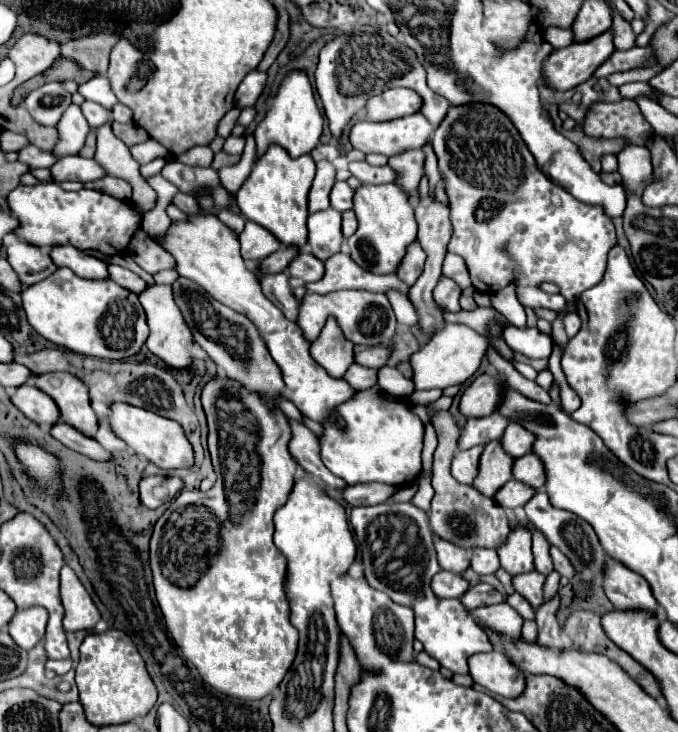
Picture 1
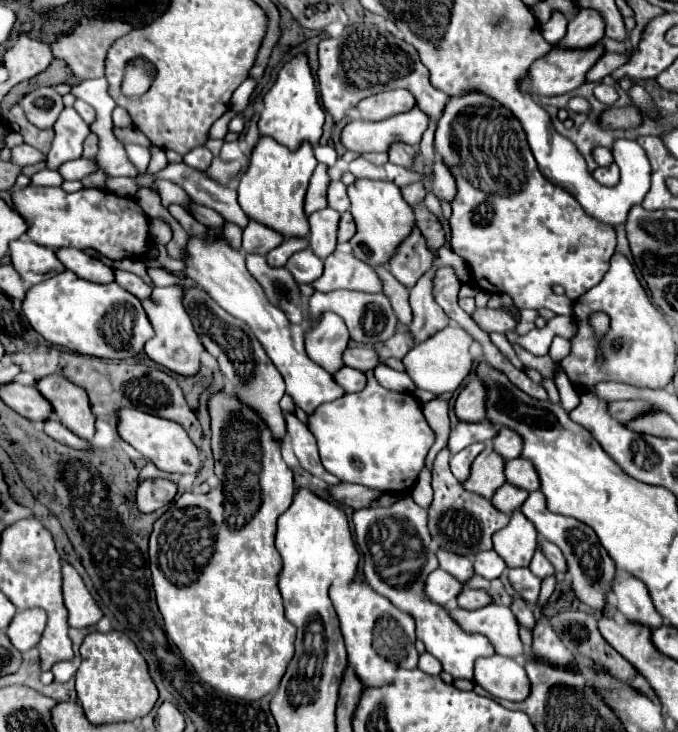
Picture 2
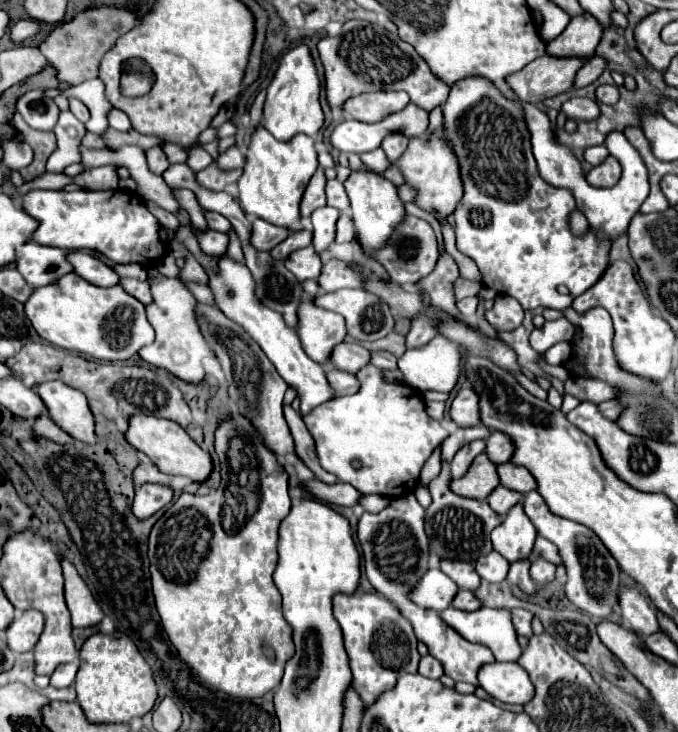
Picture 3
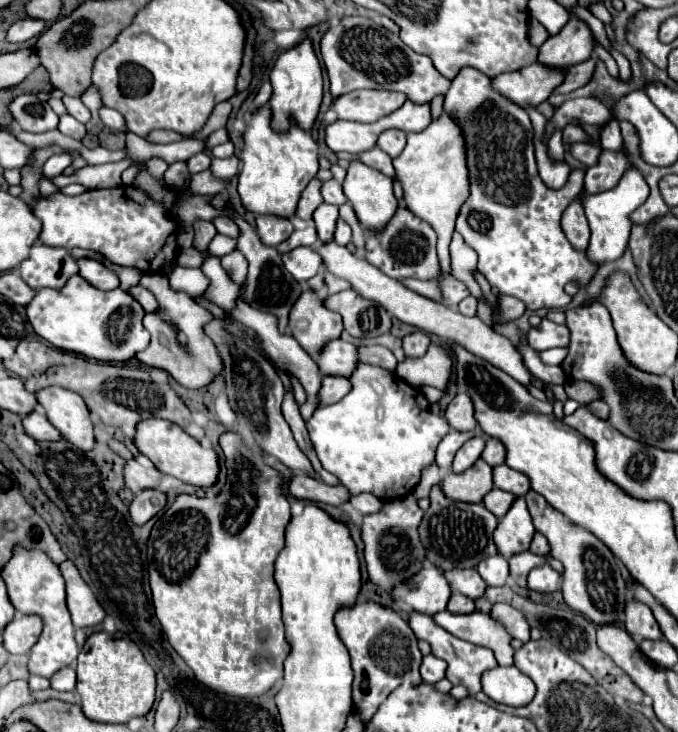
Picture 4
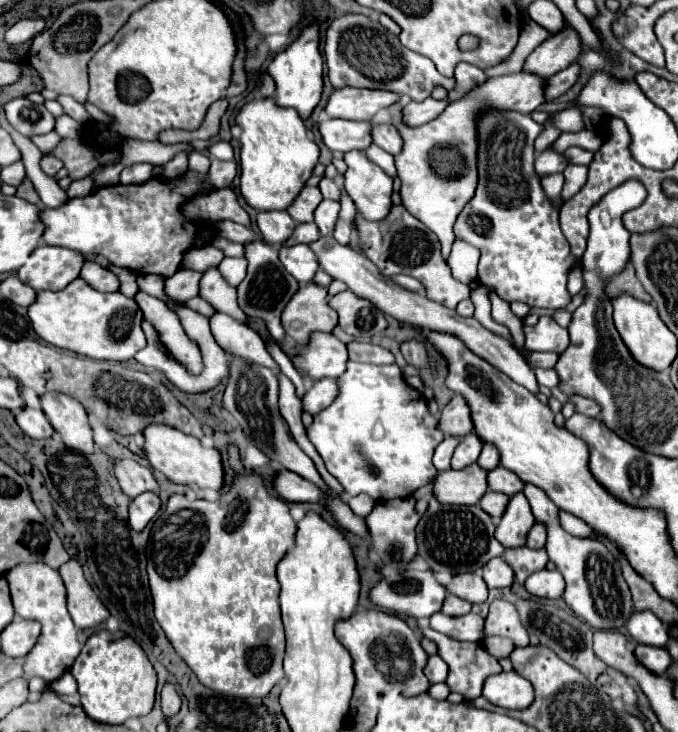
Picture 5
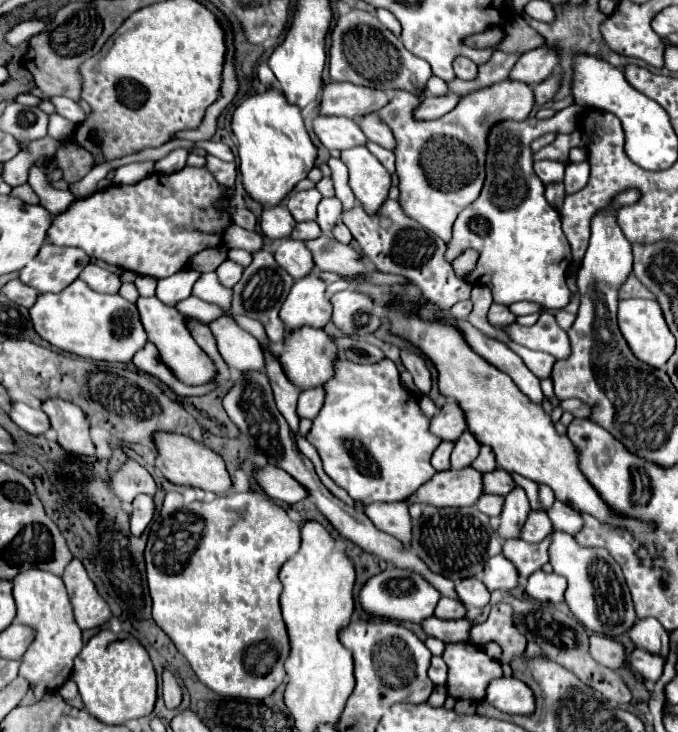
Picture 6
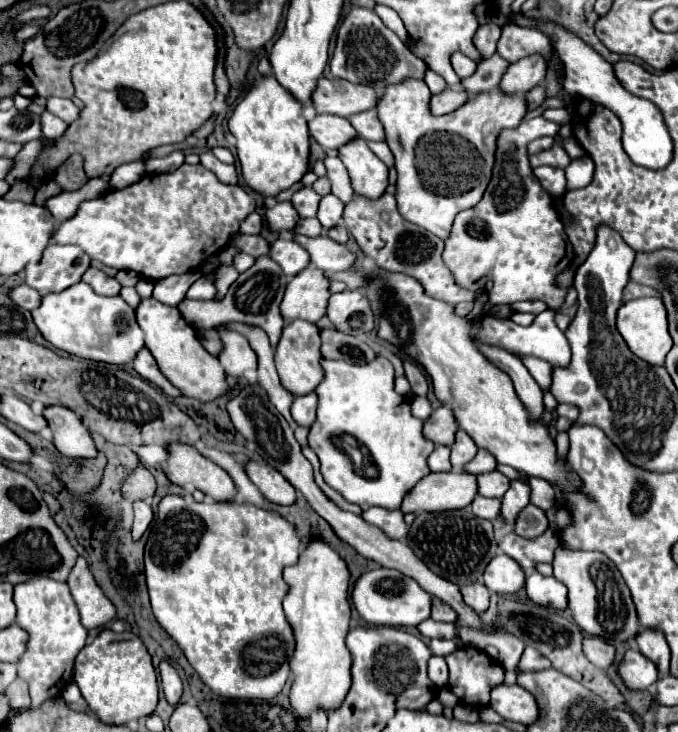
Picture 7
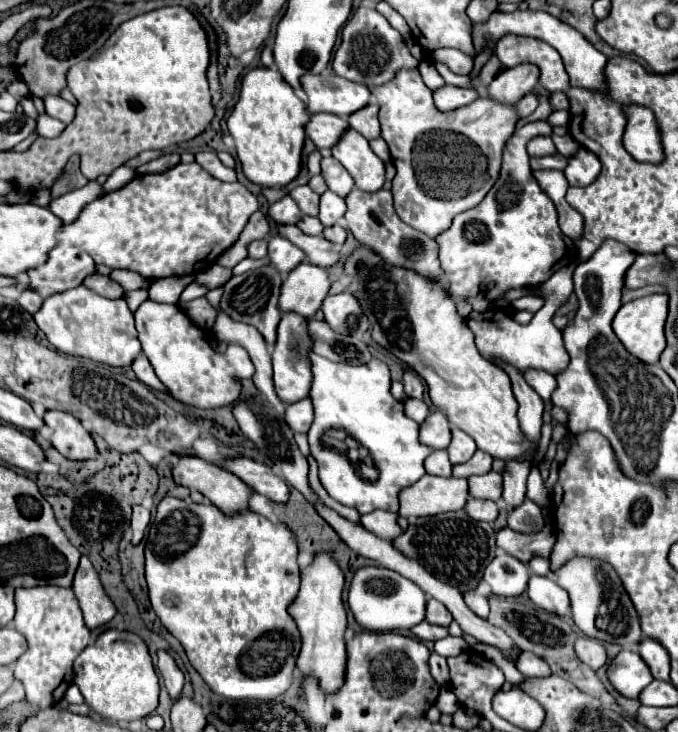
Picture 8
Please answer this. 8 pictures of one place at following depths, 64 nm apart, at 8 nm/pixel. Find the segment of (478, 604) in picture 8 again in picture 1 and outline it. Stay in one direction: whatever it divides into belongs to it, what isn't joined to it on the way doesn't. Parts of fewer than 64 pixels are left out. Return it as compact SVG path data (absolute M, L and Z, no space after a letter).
M438 540L436 552L438 552L438 562L440 562L442 570L454 572L454 574L464 574L470 568L468 552L464 548L458 548L458 546L452 546L450 542Z

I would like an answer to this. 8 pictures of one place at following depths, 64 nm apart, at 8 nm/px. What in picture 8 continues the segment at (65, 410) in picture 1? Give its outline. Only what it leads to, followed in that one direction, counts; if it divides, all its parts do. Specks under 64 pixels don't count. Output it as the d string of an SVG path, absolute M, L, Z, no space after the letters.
M50 410L44 414L44 424L52 430L52 446L68 460L92 460L98 456L92 436L72 414Z

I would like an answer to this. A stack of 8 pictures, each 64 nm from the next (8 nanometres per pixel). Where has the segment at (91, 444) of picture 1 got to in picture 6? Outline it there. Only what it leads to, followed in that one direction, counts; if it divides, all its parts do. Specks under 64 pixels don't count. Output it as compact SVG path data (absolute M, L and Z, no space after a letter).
M12 400L10 404L10 412L8 416L26 432L38 436L38 434L44 434L50 424L48 424L48 416L42 412L42 410L34 410L30 406L26 406L24 402L18 402L18 400Z

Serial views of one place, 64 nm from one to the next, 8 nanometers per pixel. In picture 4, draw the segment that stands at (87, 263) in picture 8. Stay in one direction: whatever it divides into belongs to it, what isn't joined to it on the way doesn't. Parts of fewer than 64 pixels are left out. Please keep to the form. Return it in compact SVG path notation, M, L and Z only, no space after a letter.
M36 244L30 248L30 256L20 264L20 278L34 290L54 288L60 290L70 276L78 274L76 258L64 248L52 248Z

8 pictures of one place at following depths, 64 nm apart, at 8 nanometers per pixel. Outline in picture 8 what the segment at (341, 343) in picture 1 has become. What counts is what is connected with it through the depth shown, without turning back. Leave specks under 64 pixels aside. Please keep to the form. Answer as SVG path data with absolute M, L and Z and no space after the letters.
M300 262L300 266L296 266L284 280L282 284L282 290L280 290L280 310L282 312L296 312L304 318L310 318L316 314L316 310L320 308L322 300L326 298L328 294L328 288L330 288L330 276L324 268L320 266L312 266L310 262Z

